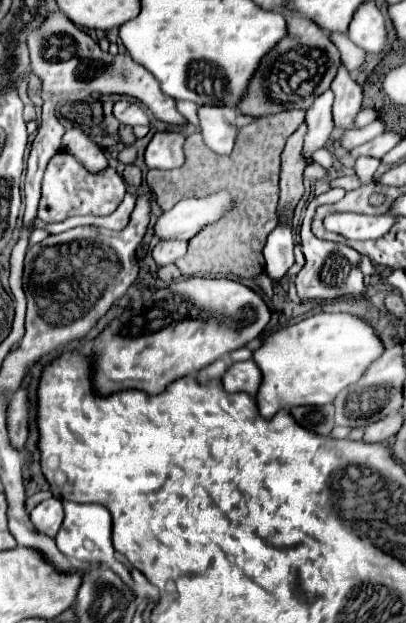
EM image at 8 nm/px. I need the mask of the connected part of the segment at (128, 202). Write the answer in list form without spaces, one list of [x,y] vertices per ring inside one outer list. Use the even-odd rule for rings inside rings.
[[[126,193],[126,197],[122,199],[122,203],[118,205],[118,209],[114,213],[110,213],[108,217],[70,217],[62,223],[52,223],[52,225],[44,225],[40,219],[36,219],[36,227],[46,227],[52,235],[60,233],[60,231],[68,231],[76,225],[94,225],[94,227],[102,227],[102,229],[112,229],[112,231],[120,231],[128,225],[130,221],[130,213],[134,209],[136,203],[136,195]]]

